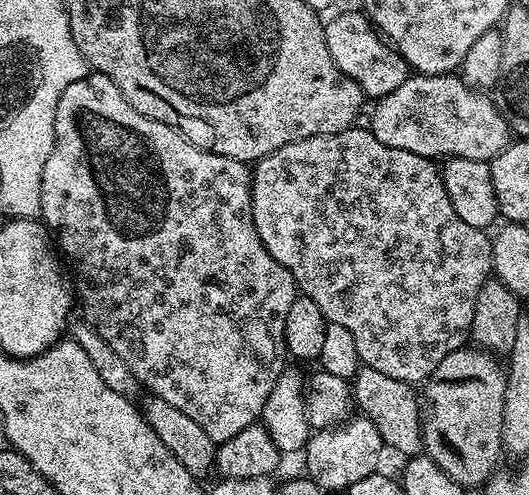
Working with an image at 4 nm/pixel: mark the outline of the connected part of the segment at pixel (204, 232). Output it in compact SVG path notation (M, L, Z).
M93 71L83 79L71 83L71 87L63 91L59 107L55 107L55 143L51 155L47 155L47 164L43 166L39 217L55 238L56 248L63 254L75 278L75 293L79 298L79 309L81 305L85 312L84 320L123 359L138 386L145 388L146 385L152 396L167 399L171 407L195 419L195 423L199 423L199 427L203 427L203 431L207 431L215 443L235 439L243 427L258 424L263 403L267 403L267 395L271 395L271 387L275 387L279 375L287 367L287 311L291 311L291 303L299 296L291 271L275 263L259 239L251 215L252 186L253 174L246 162L195 147L177 129L135 111L135 107L127 103L123 91L119 91L119 87L107 75Z

